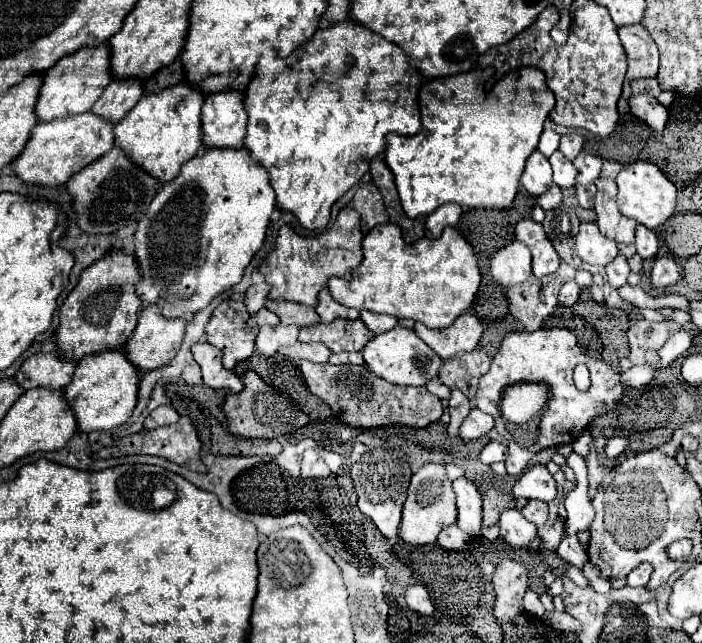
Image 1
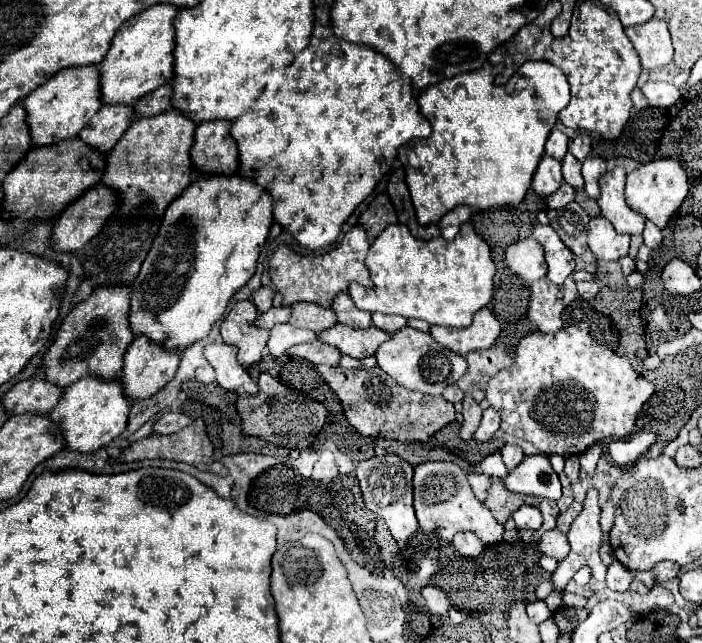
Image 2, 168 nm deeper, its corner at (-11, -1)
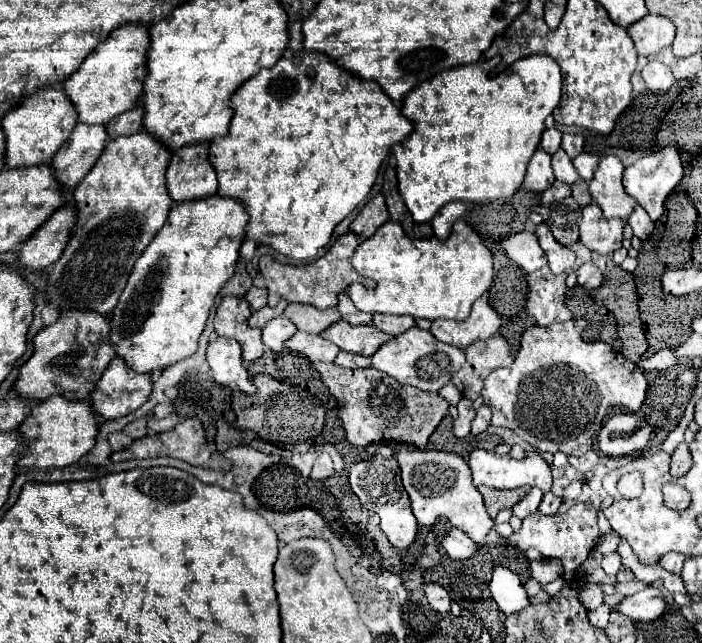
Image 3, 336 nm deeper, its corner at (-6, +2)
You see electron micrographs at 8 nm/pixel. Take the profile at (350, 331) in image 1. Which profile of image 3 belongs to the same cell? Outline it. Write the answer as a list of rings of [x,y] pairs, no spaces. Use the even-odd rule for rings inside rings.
[[[337,321],[321,333],[323,339],[333,341],[339,349],[355,355],[371,357],[383,343],[393,339],[391,335],[375,329],[373,325],[351,327],[347,321]]]

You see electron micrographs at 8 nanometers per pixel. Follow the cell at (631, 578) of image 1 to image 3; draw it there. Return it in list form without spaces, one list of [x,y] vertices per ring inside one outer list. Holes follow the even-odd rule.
[[[667,553],[663,559],[661,559],[661,567],[669,573],[681,573],[681,567],[683,567],[683,561],[685,561],[685,555],[681,553]]]

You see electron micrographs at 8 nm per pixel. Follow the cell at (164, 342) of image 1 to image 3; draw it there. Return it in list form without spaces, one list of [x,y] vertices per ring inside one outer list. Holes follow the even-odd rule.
[[[113,357],[97,389],[91,393],[93,407],[105,419],[117,419],[139,409],[151,395],[151,375],[127,369],[121,357]]]

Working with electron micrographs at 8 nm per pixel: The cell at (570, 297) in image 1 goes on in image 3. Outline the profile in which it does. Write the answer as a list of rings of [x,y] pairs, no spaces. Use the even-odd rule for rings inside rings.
[[[585,263],[585,265],[581,265],[577,269],[577,283],[583,289],[587,289],[587,291],[597,289],[601,285],[601,281],[603,281],[603,275],[601,275],[601,271],[593,263]]]

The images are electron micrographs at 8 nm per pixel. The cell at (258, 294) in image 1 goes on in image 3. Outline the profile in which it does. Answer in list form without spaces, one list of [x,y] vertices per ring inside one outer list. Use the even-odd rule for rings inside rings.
[[[251,287],[251,289],[247,291],[245,299],[249,301],[251,309],[253,309],[253,311],[257,311],[257,309],[261,309],[261,307],[265,307],[265,305],[267,305],[267,289]]]

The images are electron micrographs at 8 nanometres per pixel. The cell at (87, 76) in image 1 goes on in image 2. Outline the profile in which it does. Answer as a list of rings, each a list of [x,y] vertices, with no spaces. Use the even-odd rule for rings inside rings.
[[[88,66],[88,68],[66,68],[56,72],[46,84],[36,88],[26,100],[24,100],[24,110],[26,110],[26,120],[30,128],[30,140],[32,148],[48,146],[52,142],[60,140],[70,140],[78,136],[78,132],[88,124],[88,120],[100,110],[100,80],[98,80],[98,68]]]

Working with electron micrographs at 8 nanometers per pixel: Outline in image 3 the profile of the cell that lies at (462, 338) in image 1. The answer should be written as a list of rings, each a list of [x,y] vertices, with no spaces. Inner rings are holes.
[[[487,295],[475,301],[471,315],[467,321],[451,321],[451,319],[435,319],[431,325],[433,337],[443,343],[451,343],[459,349],[469,347],[475,341],[489,339],[501,327],[501,317],[489,307]]]

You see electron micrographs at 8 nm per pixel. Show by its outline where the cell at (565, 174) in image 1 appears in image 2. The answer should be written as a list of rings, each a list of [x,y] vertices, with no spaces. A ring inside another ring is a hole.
[[[566,154],[562,158],[562,176],[564,176],[564,182],[574,186],[576,190],[584,188],[584,178],[582,178],[580,168],[582,168],[582,164],[572,154]]]

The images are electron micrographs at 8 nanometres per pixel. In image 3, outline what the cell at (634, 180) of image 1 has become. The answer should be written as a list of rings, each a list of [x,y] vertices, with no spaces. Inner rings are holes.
[[[665,147],[653,155],[637,159],[633,165],[629,165],[623,173],[623,187],[625,191],[649,213],[653,221],[657,221],[663,215],[665,199],[675,191],[675,187],[683,179],[683,165],[679,159],[679,151],[675,147]]]

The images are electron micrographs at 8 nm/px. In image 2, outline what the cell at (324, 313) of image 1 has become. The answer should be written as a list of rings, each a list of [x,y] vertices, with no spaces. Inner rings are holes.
[[[340,292],[340,294],[336,296],[332,308],[334,308],[340,324],[346,324],[346,326],[350,326],[350,328],[368,328],[368,326],[372,326],[370,312],[358,310],[358,308],[354,306],[352,298],[350,298],[346,292]]]

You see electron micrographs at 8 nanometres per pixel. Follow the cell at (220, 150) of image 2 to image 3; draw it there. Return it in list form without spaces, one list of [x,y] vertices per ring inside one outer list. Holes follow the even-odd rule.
[[[197,141],[195,145],[185,145],[183,149],[177,149],[173,153],[169,169],[167,169],[167,189],[173,203],[183,203],[183,201],[213,195],[217,193],[217,185],[219,183],[217,183],[215,167],[209,163],[209,143]]]

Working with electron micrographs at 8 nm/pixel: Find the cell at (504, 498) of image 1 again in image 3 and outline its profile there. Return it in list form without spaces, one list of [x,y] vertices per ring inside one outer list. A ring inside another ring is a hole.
[[[481,487],[479,489],[483,499],[485,499],[485,507],[487,507],[487,513],[495,519],[497,513],[505,507],[513,507],[517,505],[527,493],[529,489],[527,487],[519,487],[515,491],[499,491],[499,489],[489,489],[489,487]]]

